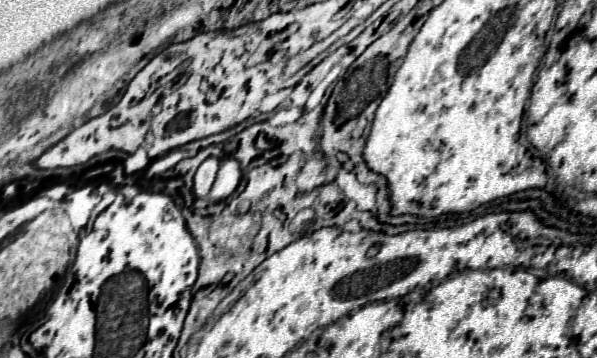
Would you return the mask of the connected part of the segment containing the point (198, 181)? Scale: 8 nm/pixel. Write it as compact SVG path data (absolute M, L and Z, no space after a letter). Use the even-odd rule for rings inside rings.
M206 158L206 160L200 164L200 168L198 168L196 176L194 176L194 194L196 194L198 198L208 196L212 184L214 184L218 166L220 166L220 160L218 160L218 158Z

